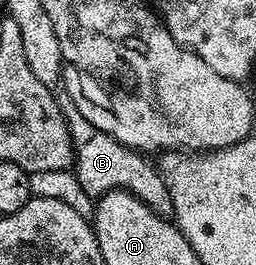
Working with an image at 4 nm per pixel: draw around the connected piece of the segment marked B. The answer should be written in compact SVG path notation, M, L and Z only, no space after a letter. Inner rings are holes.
M63 93L58 96L60 112L67 122L69 133L72 137L72 147L75 150L73 174L77 177L79 187L85 189L85 193L92 197L98 197L110 191L128 191L136 195L149 209L164 217L176 214L177 204L173 197L169 197L169 189L165 185L162 174L154 162L151 163L146 154L134 151L131 147L121 145L109 133L101 133L93 121L85 121L81 117L81 109L71 99L71 96Z

